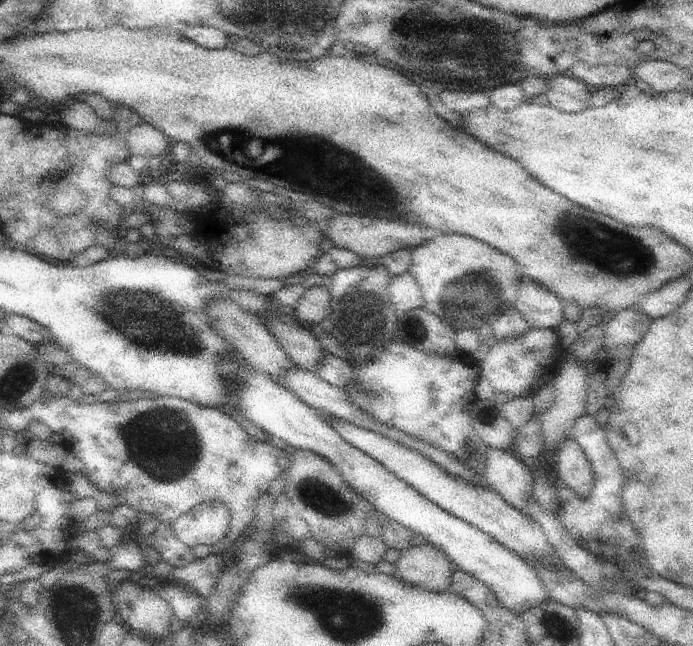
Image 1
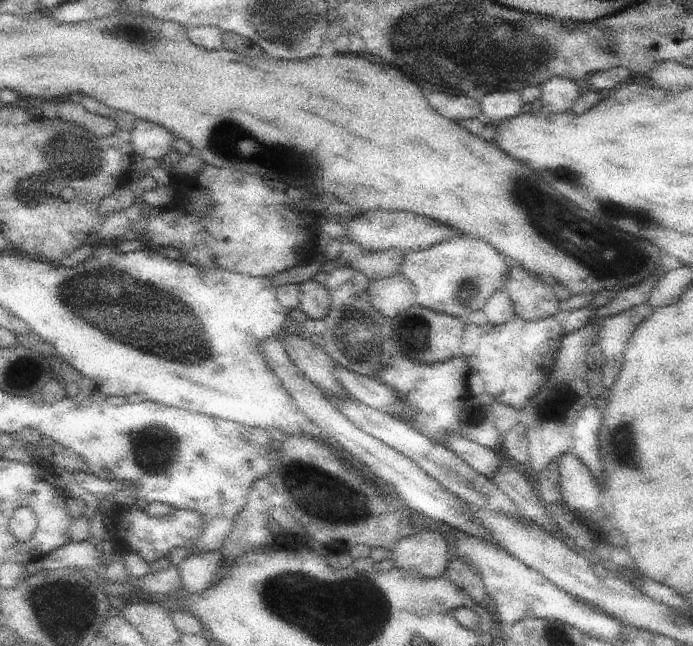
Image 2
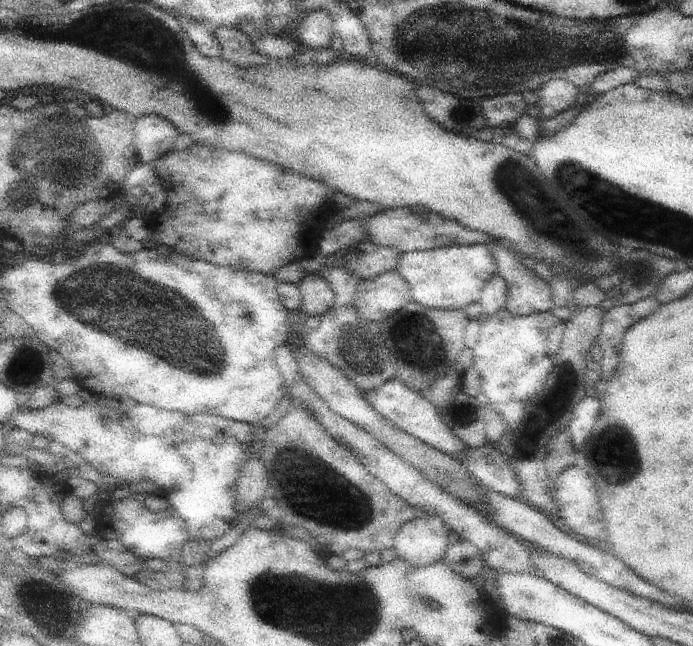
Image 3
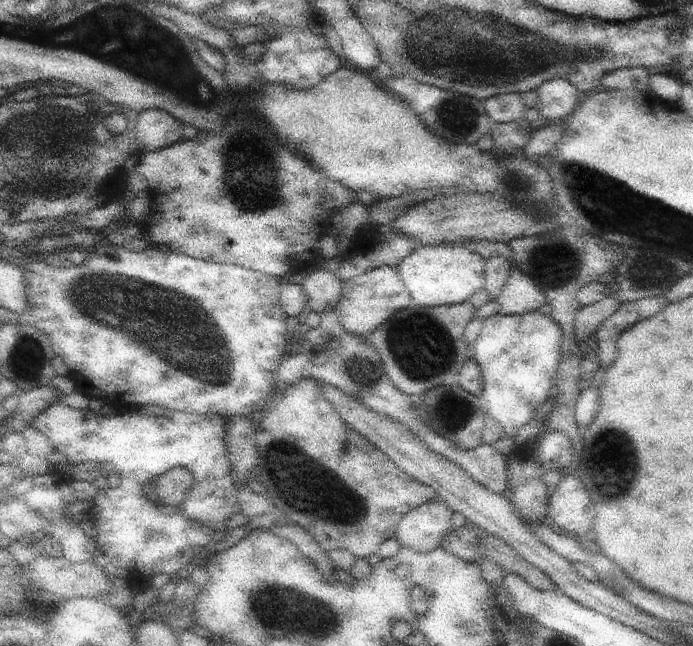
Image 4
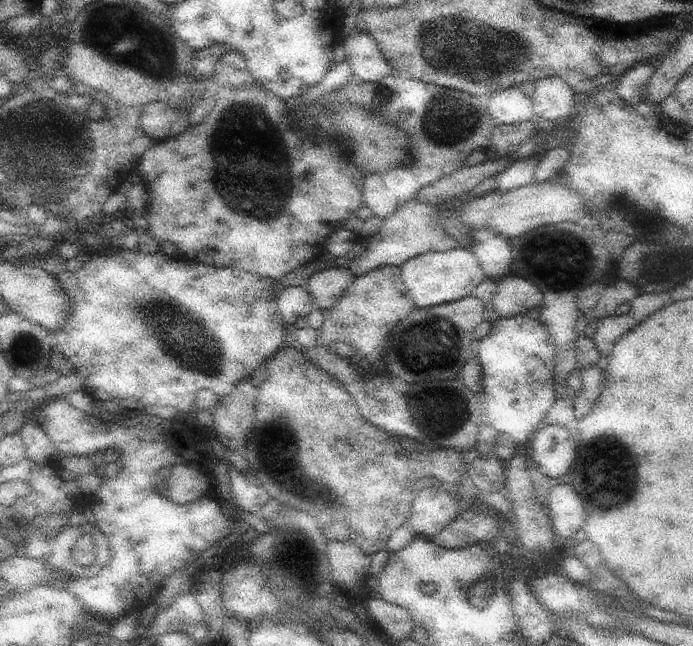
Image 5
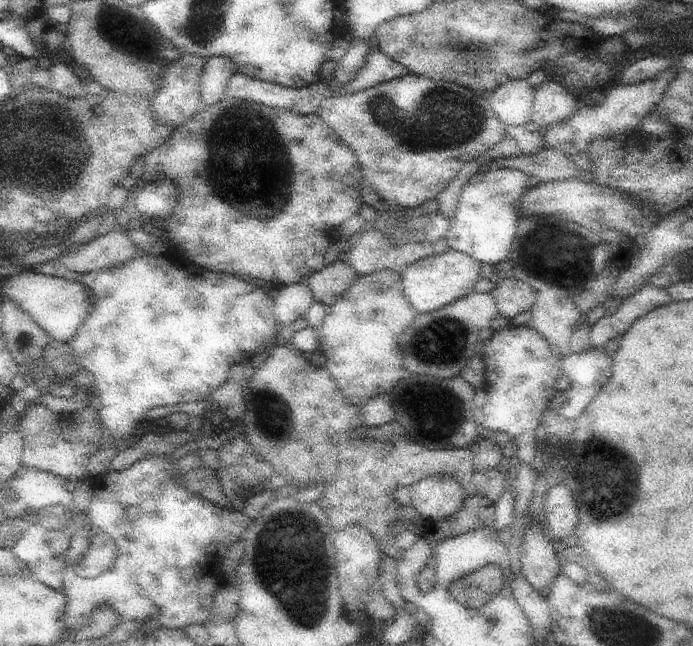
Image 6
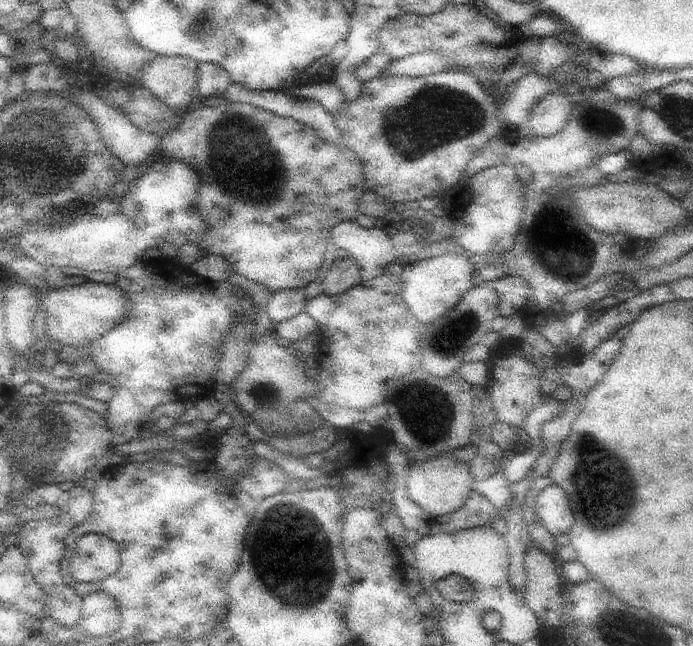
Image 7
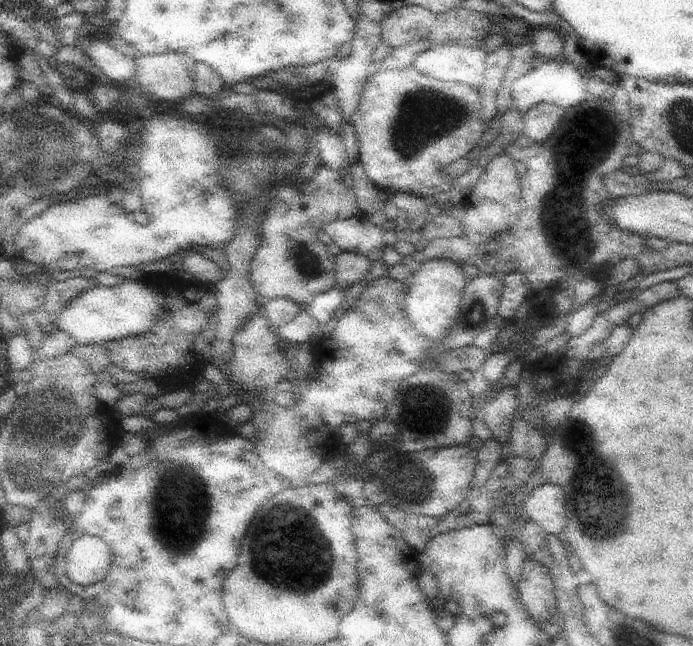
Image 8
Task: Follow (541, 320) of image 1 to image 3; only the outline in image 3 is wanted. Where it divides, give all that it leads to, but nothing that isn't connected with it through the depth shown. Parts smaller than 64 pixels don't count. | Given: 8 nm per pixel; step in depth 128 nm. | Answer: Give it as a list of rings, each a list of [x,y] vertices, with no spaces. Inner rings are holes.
[[[492,240],[487,247],[495,256],[498,274],[508,290],[507,311],[514,316],[528,316],[537,312],[552,311],[555,308],[552,289],[535,272],[522,266],[516,256],[500,242]]]

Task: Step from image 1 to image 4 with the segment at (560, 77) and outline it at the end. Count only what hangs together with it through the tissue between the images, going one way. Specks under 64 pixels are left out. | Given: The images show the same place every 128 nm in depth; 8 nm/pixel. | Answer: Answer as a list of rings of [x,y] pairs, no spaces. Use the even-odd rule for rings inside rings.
[[[559,78],[547,80],[536,89],[536,93],[538,104],[535,108],[551,122],[569,119],[583,98],[573,84]]]

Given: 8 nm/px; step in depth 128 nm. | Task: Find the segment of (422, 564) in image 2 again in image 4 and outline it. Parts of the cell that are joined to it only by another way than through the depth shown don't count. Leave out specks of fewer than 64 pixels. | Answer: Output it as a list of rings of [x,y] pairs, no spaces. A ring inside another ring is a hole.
[[[440,498],[423,502],[402,518],[396,530],[396,540],[404,548],[434,552],[450,534],[454,513]]]

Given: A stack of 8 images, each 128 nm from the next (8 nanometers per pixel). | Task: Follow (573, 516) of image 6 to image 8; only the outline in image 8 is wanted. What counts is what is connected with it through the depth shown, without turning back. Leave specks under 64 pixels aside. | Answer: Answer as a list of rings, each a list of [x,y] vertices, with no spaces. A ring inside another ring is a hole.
[[[543,483],[527,498],[523,514],[534,520],[547,534],[563,537],[568,526],[564,491],[554,483]]]

